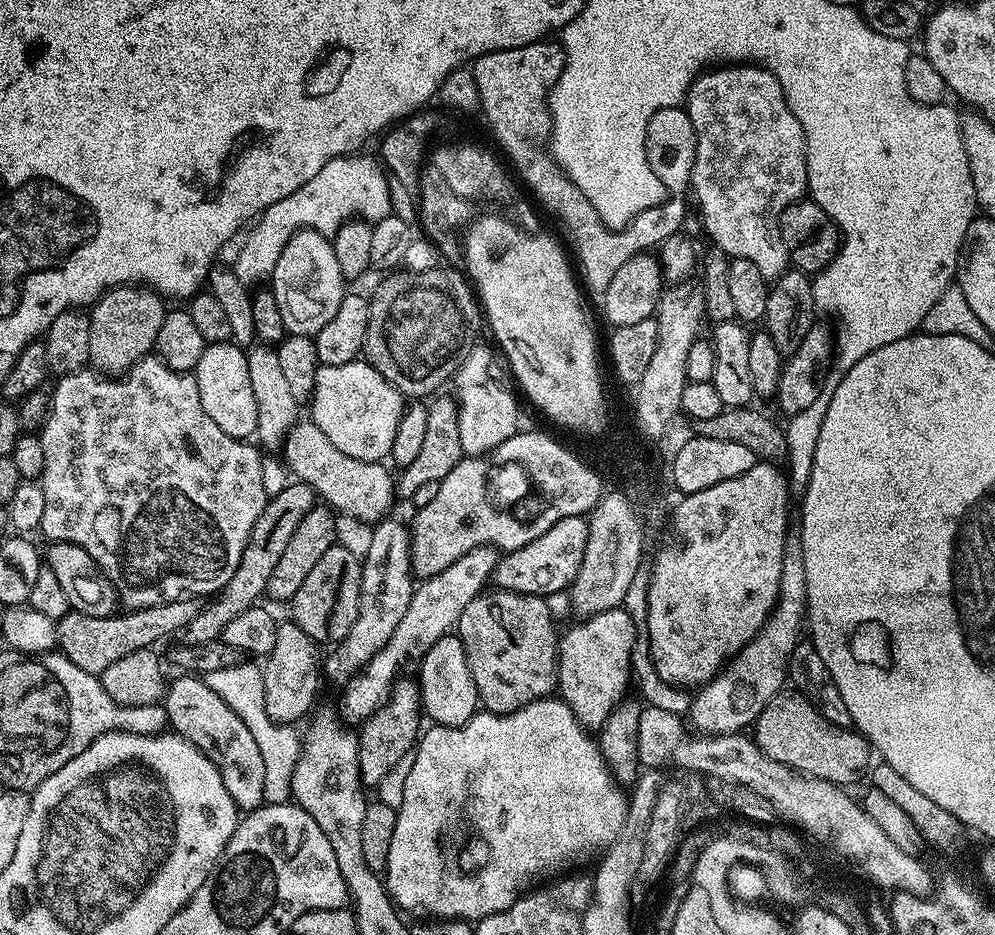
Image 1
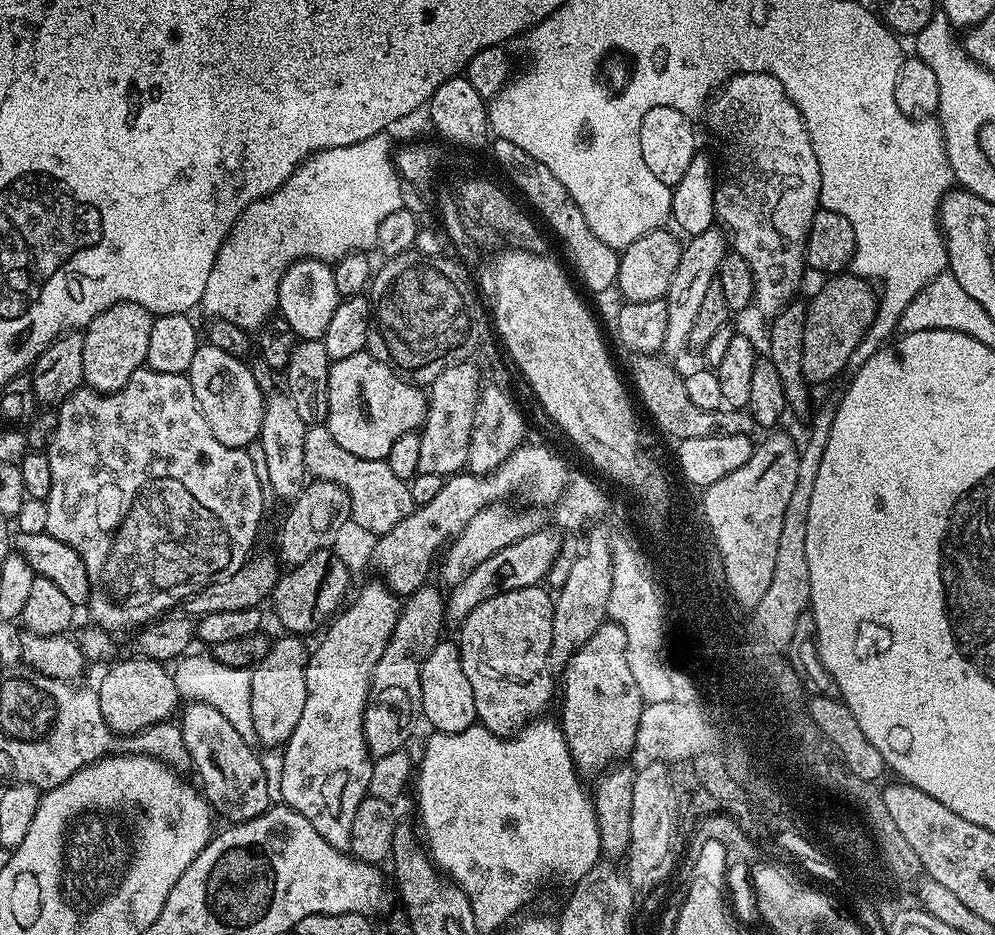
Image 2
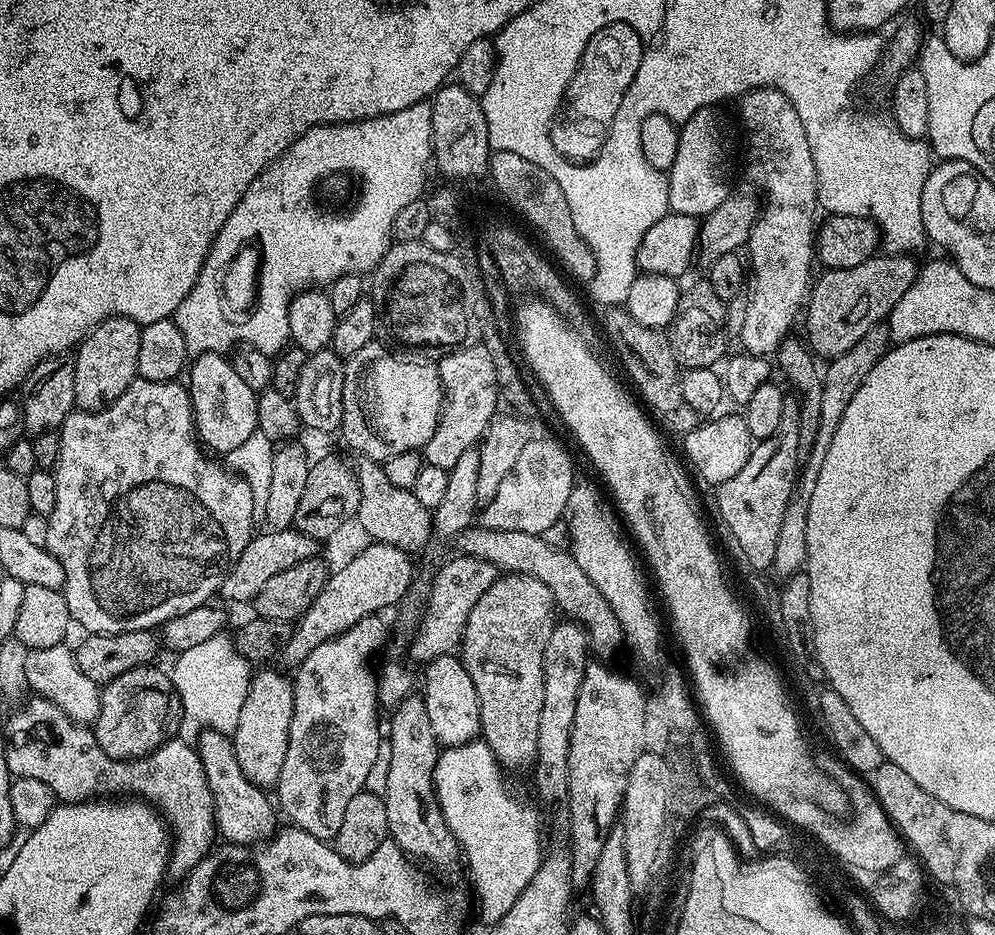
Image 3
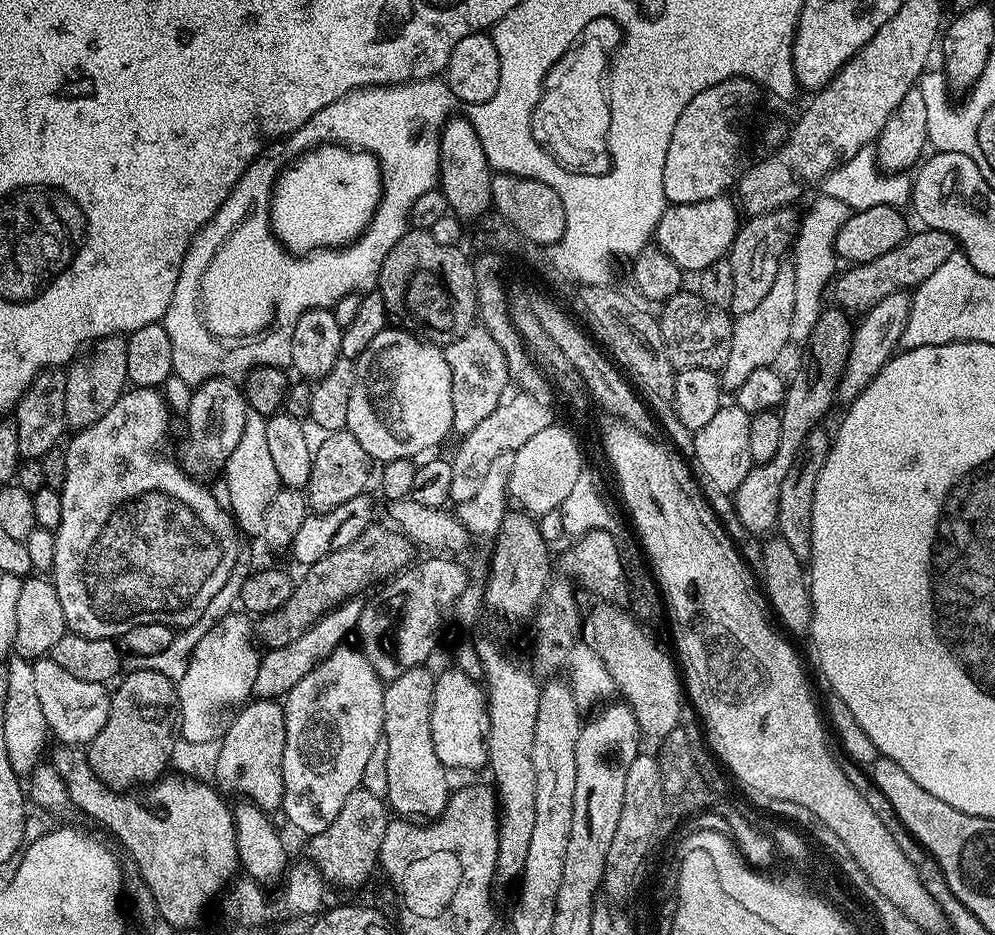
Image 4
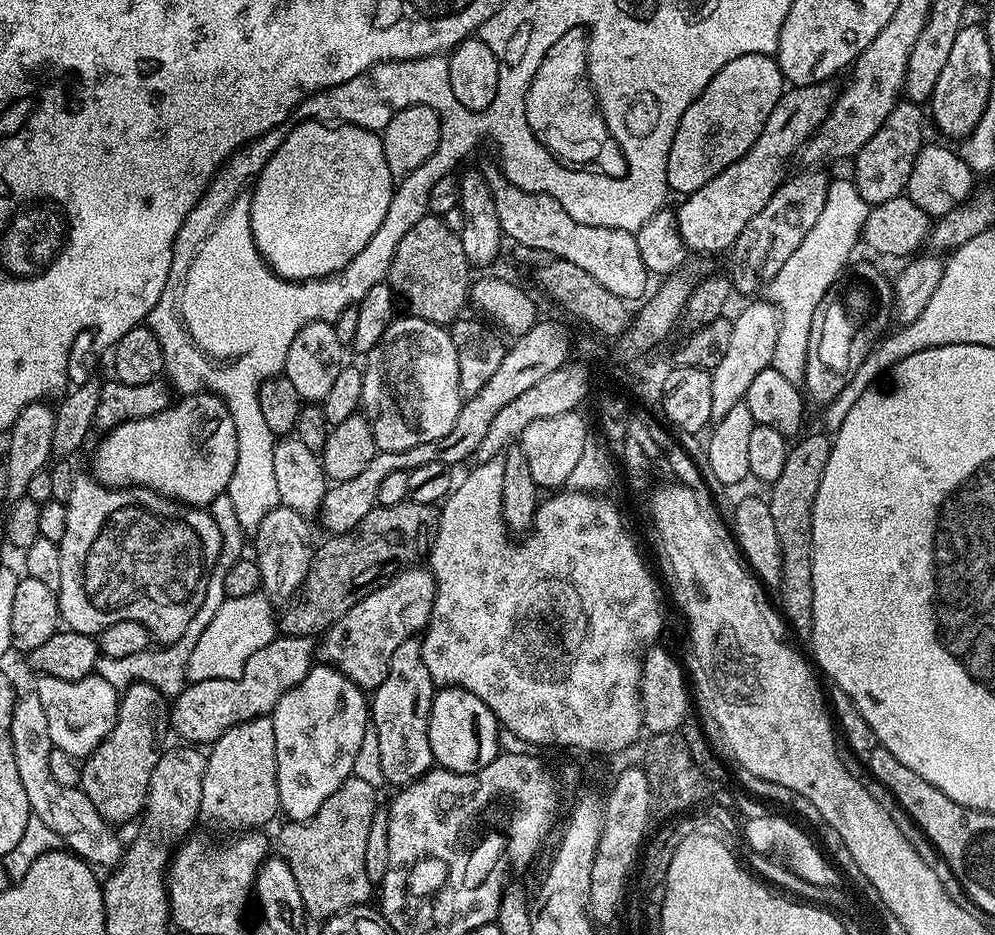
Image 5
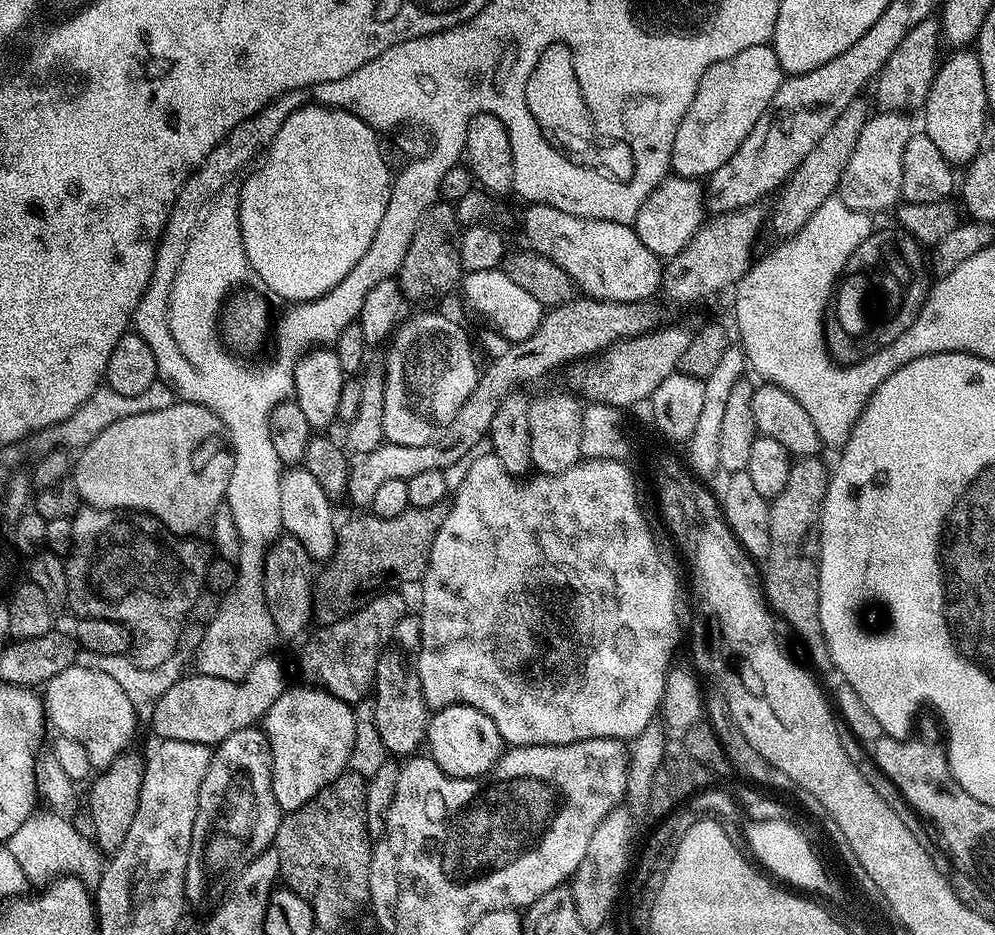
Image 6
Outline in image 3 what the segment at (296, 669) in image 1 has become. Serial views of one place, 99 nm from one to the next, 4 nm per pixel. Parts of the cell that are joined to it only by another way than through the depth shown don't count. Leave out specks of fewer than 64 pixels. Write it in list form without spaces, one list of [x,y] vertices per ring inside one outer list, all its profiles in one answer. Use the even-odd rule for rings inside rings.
[[[260,670],[252,677],[242,714],[238,714],[238,726],[230,733],[234,754],[242,774],[265,790],[279,784],[282,762],[286,762],[286,746],[290,738],[290,722],[294,718],[293,681],[280,672]]]

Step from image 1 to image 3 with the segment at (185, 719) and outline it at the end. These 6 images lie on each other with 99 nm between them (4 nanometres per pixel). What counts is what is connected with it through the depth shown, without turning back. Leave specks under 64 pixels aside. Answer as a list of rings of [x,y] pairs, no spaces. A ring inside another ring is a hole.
[[[202,732],[194,741],[194,747],[202,758],[202,766],[206,770],[206,782],[214,798],[219,839],[230,844],[249,846],[265,843],[277,831],[277,809],[274,804],[272,809],[272,804],[268,801],[269,793],[254,782],[250,782],[246,774],[242,774],[242,766],[238,766],[238,758],[234,754],[231,739],[223,732]]]

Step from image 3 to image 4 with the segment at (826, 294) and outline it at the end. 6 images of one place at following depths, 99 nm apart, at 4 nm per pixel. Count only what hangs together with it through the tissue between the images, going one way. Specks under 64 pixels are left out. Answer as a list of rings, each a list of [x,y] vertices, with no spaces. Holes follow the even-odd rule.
[[[913,231],[901,244],[894,246],[894,250],[886,250],[886,254],[865,264],[852,264],[849,272],[841,271],[830,285],[831,295],[836,295],[835,303],[849,313],[864,314],[886,295],[912,290],[917,284],[926,282],[926,278],[930,278],[930,274],[934,274],[950,254],[958,251],[956,239],[950,234],[919,231]]]

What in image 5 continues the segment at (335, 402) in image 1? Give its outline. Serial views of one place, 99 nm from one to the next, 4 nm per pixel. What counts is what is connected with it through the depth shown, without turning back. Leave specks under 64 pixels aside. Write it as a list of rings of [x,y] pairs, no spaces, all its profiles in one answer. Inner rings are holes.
[[[407,314],[393,319],[388,325],[386,334],[382,334],[379,344],[367,353],[368,365],[363,365],[364,381],[362,382],[362,414],[370,422],[374,442],[381,452],[401,452],[422,442],[434,442],[458,422],[462,403],[460,391],[460,371],[458,370],[458,350],[452,341],[451,331],[445,325],[426,322],[417,316]]]

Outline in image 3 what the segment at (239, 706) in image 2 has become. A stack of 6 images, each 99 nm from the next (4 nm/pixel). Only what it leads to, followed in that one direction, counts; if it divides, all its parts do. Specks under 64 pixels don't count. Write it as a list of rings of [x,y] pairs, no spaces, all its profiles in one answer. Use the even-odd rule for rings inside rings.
[[[228,634],[206,638],[206,642],[179,653],[175,660],[176,665],[170,668],[170,679],[179,711],[180,708],[184,711],[184,717],[178,720],[179,739],[194,742],[202,732],[233,732],[254,675],[253,665],[238,654],[235,639]]]

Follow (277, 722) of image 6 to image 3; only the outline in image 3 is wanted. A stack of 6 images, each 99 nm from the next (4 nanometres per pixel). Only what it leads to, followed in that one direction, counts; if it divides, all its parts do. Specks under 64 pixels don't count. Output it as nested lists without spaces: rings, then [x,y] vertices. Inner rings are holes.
[[[380,614],[362,618],[362,622],[350,626],[350,630],[330,638],[330,642],[322,642],[318,650],[310,650],[308,657],[295,669],[292,686],[294,718],[290,722],[286,762],[282,762],[280,782],[275,785],[274,792],[280,795],[279,807],[282,812],[284,807],[295,827],[325,842],[335,841],[338,830],[342,830],[346,806],[350,806],[354,794],[364,791],[366,774],[370,774],[370,766],[374,766],[374,758],[378,758],[382,743],[382,712],[376,699],[378,672],[375,667],[372,669],[372,659],[388,636],[384,618]]]

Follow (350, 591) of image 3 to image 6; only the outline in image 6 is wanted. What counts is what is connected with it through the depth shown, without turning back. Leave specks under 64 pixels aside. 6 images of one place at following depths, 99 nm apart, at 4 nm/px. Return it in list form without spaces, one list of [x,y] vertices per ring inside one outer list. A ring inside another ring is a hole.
[[[263,656],[240,681],[199,674],[181,675],[170,690],[151,705],[153,734],[160,740],[215,746],[238,730],[259,725],[286,687],[284,668],[274,657]]]

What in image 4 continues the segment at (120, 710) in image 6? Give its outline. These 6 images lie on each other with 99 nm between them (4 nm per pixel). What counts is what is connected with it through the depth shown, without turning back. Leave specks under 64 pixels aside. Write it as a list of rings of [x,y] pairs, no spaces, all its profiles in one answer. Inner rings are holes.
[[[51,658],[32,661],[34,683],[38,699],[42,706],[42,714],[46,714],[48,731],[53,737],[60,739],[64,746],[87,746],[92,739],[106,726],[106,718],[110,714],[112,697],[103,683],[95,684],[74,678],[69,671],[58,666]]]

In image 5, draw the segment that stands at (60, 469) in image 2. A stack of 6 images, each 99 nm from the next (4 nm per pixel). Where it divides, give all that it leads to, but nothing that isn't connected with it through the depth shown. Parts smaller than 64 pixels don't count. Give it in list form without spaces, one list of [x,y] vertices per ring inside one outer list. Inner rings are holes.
[[[88,474],[77,475],[74,482],[74,490],[70,490],[70,498],[67,502],[66,510],[66,538],[62,538],[59,544],[62,554],[62,578],[58,589],[58,599],[60,602],[61,621],[71,631],[81,632],[90,637],[95,637],[106,626],[114,626],[114,622],[138,622],[146,626],[151,639],[157,645],[168,645],[176,639],[182,637],[186,631],[186,626],[197,613],[202,600],[206,595],[207,582],[210,580],[211,572],[218,562],[219,550],[222,549],[222,534],[219,533],[218,526],[215,525],[214,518],[208,510],[200,506],[189,506],[180,504],[168,496],[159,496],[148,488],[108,488],[105,484],[100,484]]]

